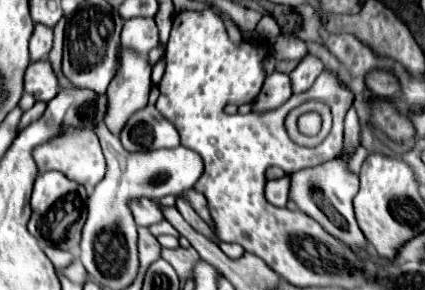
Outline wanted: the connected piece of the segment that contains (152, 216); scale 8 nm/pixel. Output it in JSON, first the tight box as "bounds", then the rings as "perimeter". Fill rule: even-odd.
{"bounds":[130,198,164,226],"perimeter":[[[148,198],[134,200],[134,204],[130,204],[130,210],[134,212],[134,220],[138,226],[152,226],[152,224],[164,220],[160,208]]]}

